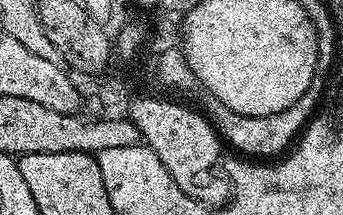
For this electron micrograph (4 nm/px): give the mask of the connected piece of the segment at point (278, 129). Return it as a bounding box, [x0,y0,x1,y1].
[210,79,322,159]

